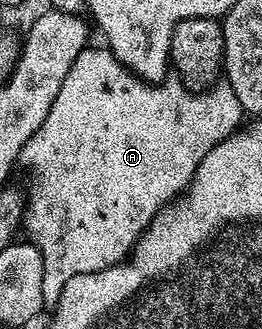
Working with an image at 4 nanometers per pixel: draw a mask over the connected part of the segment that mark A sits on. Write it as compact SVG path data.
M89 46L77 57L74 65L70 65L70 73L66 73L66 81L62 81L62 89L58 89L58 97L54 97L54 105L50 105L50 113L46 113L46 121L42 121L42 125L33 133L30 141L26 141L18 160L19 166L21 168L24 166L28 170L28 179L32 182L26 187L22 227L25 232L28 230L27 242L35 245L42 253L42 297L44 306L48 309L55 308L66 281L70 281L72 277L78 277L82 273L98 273L110 265L127 259L144 230L152 224L152 218L162 207L168 206L176 196L183 195L198 165L202 165L202 159L210 153L210 149L214 149L214 145L218 145L235 131L241 130L246 119L242 105L238 105L238 97L227 81L213 82L207 89L199 92L201 95L191 95L192 91L176 77L165 78L164 82L153 85L132 74L111 50L100 47Z

